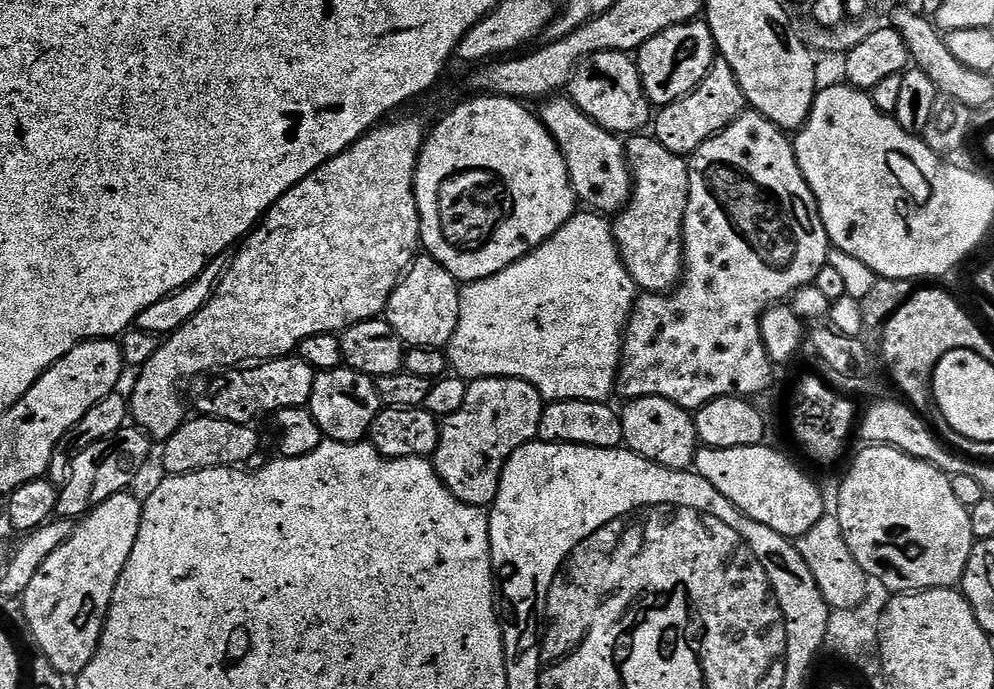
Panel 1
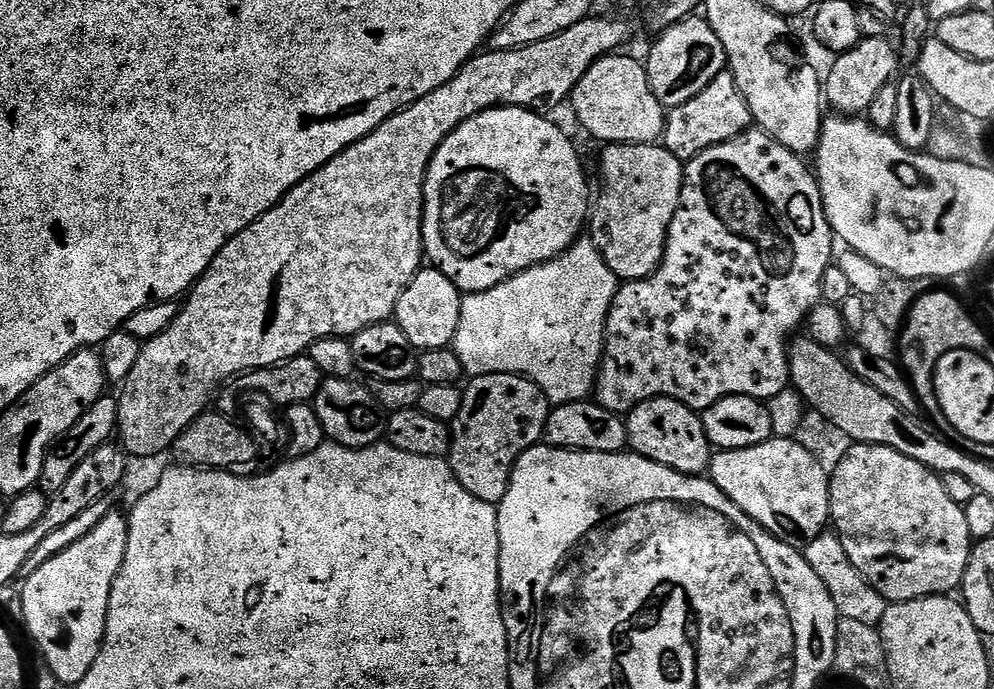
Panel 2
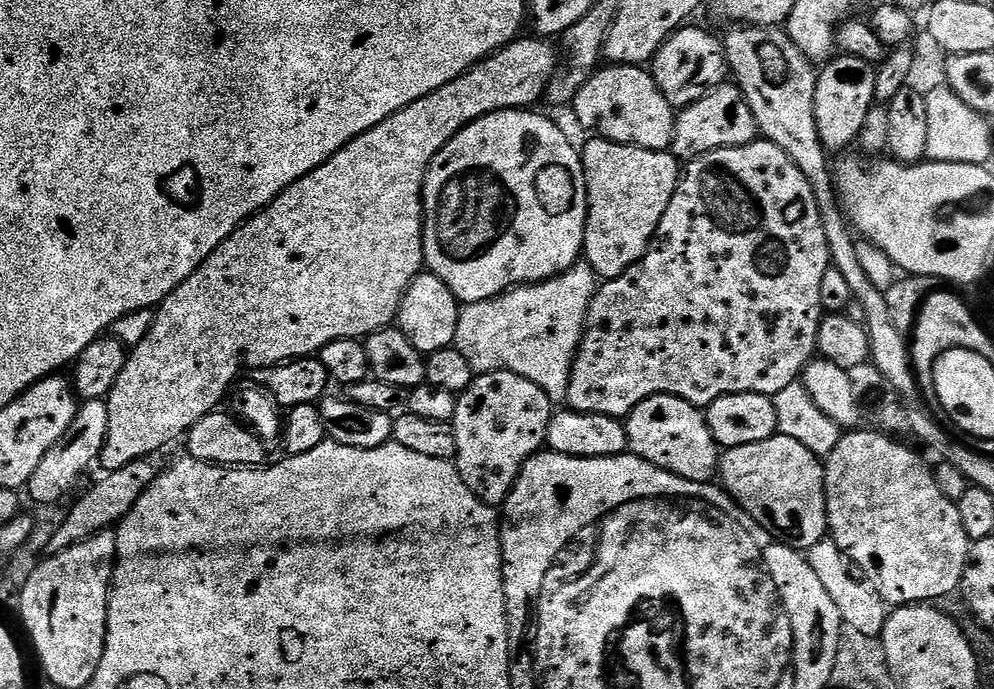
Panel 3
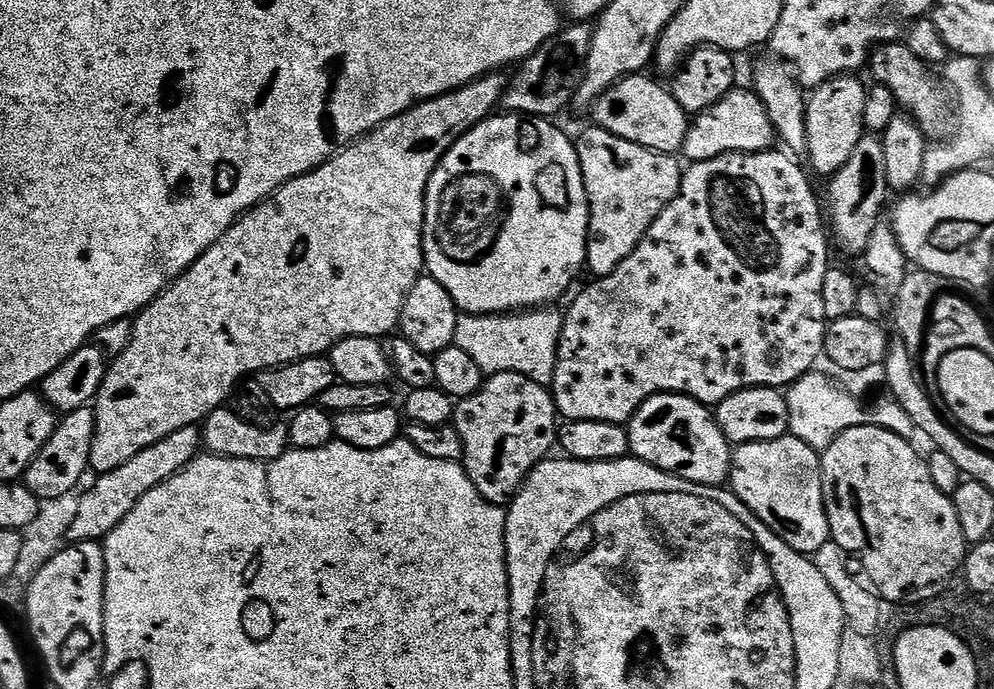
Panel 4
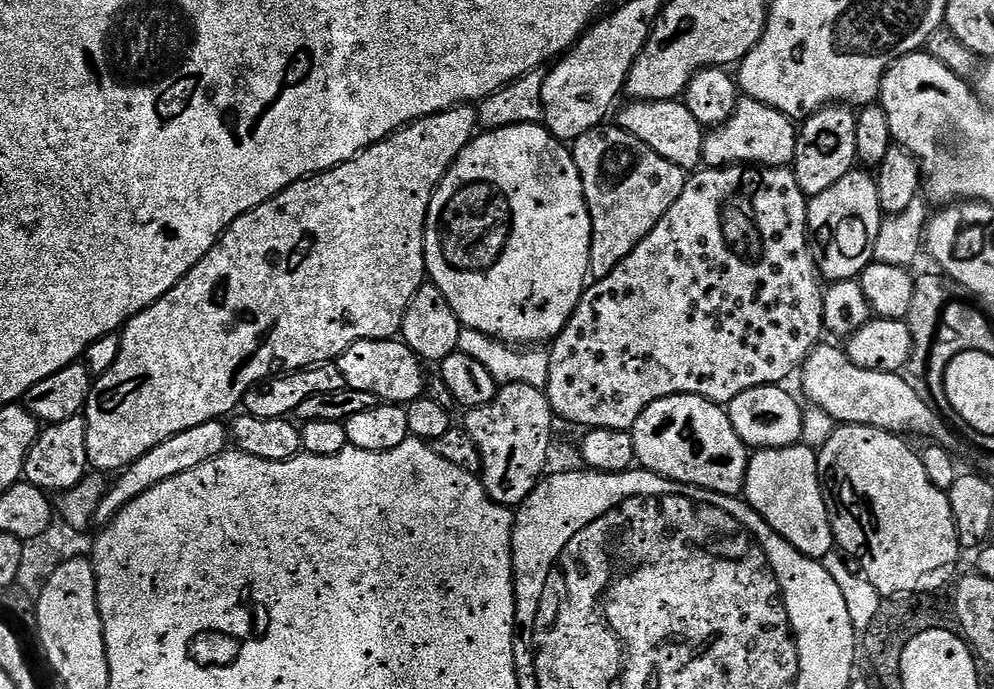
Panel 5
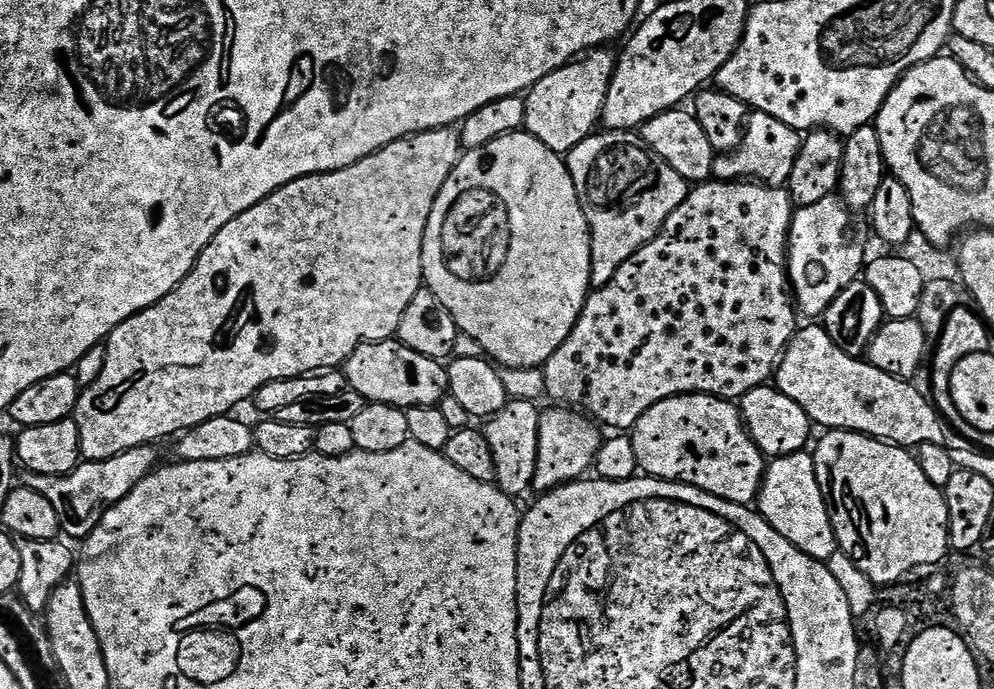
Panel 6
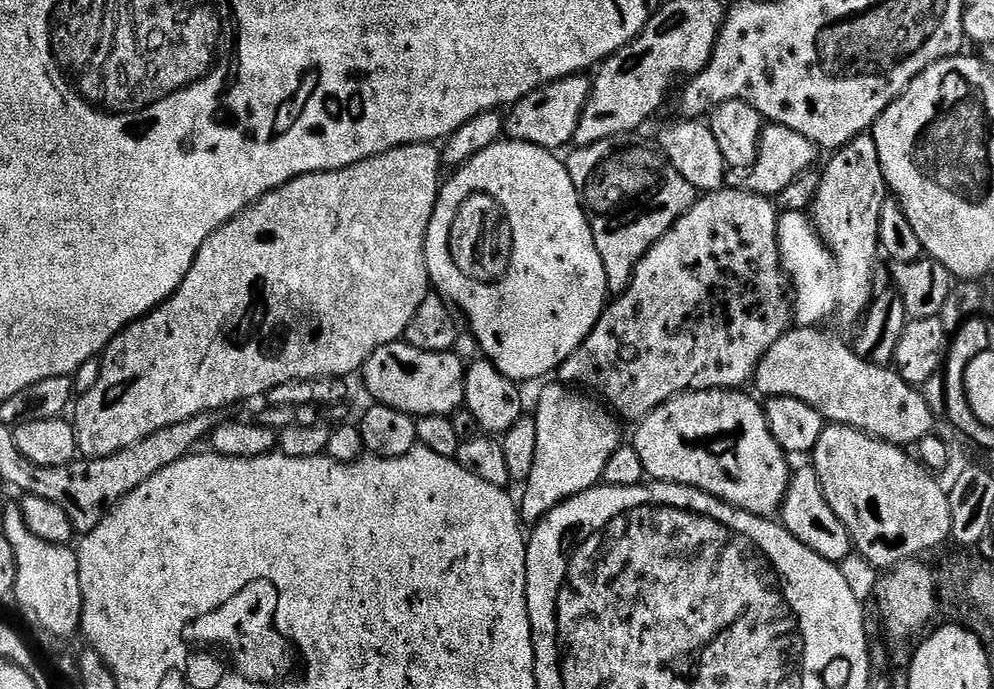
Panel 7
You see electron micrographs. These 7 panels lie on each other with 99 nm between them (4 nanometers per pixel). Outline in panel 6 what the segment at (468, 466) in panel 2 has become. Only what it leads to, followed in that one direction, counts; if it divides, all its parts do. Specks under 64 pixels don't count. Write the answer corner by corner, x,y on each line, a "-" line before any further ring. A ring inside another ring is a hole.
513,400
498,410
498,414
487,417
482,431
486,442
490,442
490,450
494,453
497,488
503,490
507,496
520,498
523,492
533,491
535,466
538,463
539,420
541,409
535,400

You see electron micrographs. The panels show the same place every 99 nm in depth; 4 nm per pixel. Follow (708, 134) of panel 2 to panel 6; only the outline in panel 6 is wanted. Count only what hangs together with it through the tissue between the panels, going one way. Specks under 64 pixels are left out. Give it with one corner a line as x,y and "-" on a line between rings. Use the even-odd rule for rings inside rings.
753,111
744,125
744,138
736,150
717,155
712,167
712,180
736,182
747,178
772,188
787,185
790,170
794,170
794,162
798,162
801,143
801,133
786,126
786,122
778,122
778,118
770,118
770,114

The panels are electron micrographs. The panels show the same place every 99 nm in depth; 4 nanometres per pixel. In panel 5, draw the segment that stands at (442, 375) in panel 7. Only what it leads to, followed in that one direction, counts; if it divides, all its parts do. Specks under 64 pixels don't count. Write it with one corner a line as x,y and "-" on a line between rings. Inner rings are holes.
394,338
354,342
340,355
338,363
348,387
356,392
372,393
377,401
383,403
406,406
410,401
420,399
426,390
426,375
420,358
413,354
407,344

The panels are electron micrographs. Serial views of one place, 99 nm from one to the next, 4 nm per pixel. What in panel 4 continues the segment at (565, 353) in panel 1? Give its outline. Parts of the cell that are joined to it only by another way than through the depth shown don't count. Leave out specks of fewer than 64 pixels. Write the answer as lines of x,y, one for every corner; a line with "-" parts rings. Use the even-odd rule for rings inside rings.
532,310
527,314
488,314
483,318
461,319
456,329
456,344
478,362
478,366
496,376
502,370
522,374
534,382
551,385
556,370
556,355
564,318
558,311

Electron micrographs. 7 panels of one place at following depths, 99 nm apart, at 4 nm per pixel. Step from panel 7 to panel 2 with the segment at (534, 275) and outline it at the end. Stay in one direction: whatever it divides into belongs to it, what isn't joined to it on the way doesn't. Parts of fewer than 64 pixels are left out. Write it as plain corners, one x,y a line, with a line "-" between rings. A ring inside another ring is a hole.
491,108
459,124
433,154
432,161
428,164
428,176
424,180
424,251
431,267
446,274
446,278
450,278
450,282
454,282
454,286
461,293
485,292
528,268
558,258
581,235
580,227
583,224
585,227
590,216
590,196
588,200
584,168
580,165
580,156
576,153
575,146
568,141
567,134
554,121
548,119
552,118
532,112
528,108

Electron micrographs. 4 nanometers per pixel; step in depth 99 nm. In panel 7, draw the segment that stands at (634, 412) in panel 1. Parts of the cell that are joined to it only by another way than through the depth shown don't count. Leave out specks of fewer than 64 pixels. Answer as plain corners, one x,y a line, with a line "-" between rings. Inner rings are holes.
718,388
709,392
681,392
667,400
661,408
655,408
639,421
637,428
640,429
634,439
645,473
656,482
697,488
699,492
710,494
755,516
775,517
781,511
793,469
788,468
789,457
778,446
774,434
770,434
764,404
755,395
747,396
746,393
744,390

